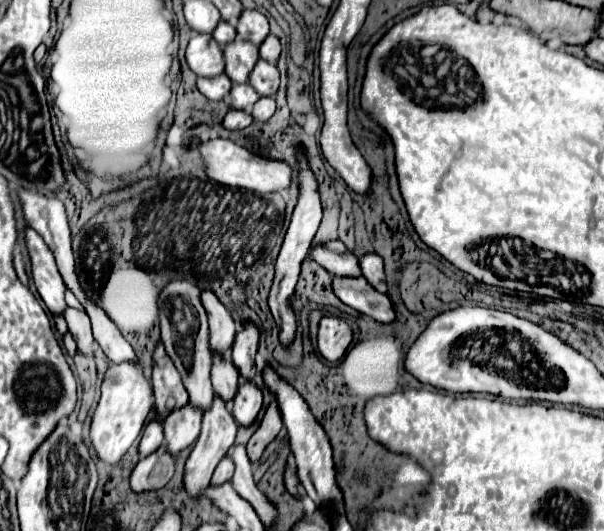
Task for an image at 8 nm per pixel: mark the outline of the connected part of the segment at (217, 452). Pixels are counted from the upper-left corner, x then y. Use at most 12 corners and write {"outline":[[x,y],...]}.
{"outline":[[217,396],[185,464],[185,490],[203,498],[237,424]]}

